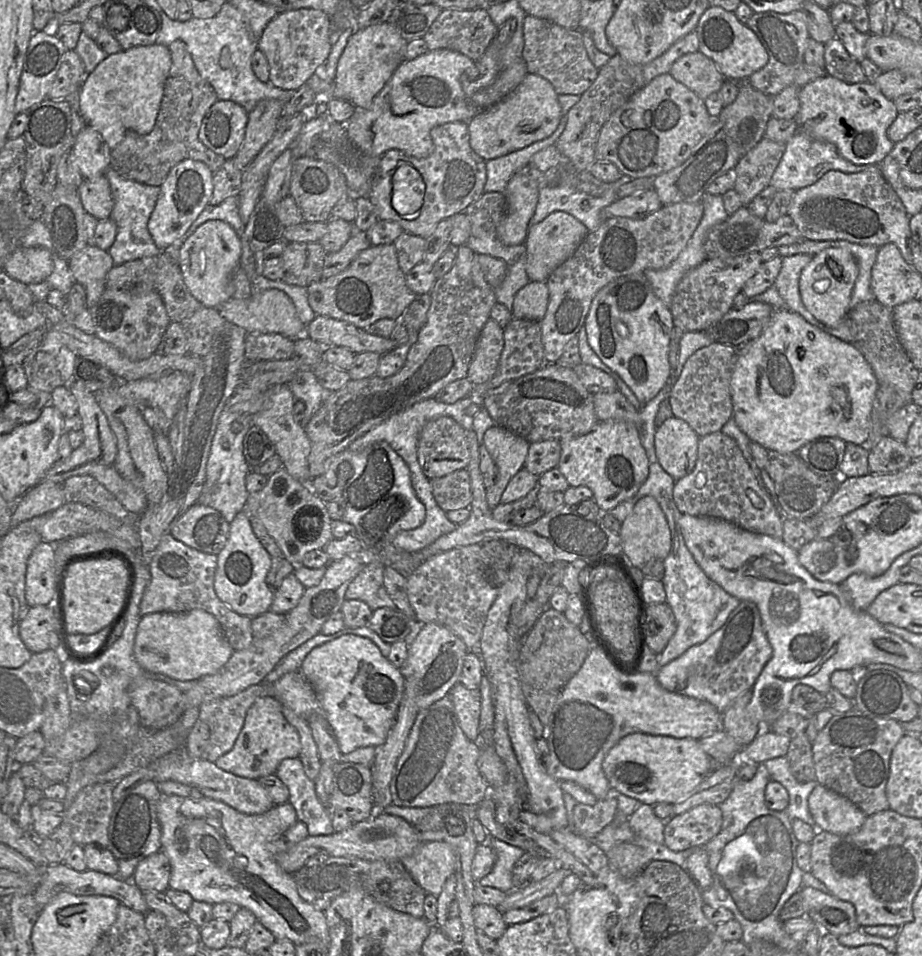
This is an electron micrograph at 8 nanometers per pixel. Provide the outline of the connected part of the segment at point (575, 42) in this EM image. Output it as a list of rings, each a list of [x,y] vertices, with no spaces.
[[[527,15],[523,20],[522,59],[528,73],[548,80],[558,95],[582,95],[594,82],[598,70],[591,62],[580,29],[567,29],[546,19]]]

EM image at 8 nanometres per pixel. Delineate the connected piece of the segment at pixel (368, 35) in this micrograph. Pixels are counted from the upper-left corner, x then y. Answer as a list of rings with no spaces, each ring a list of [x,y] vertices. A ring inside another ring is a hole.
[[[388,22],[355,31],[341,54],[333,80],[333,97],[352,103],[357,109],[368,109],[375,96],[405,60],[406,43]]]

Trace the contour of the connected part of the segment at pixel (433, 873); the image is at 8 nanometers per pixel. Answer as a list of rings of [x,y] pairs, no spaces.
[[[442,841],[422,842],[401,863],[427,894],[437,898],[446,880],[455,873],[453,850]]]

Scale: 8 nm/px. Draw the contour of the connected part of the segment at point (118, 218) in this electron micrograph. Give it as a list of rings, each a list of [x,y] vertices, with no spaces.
[[[111,167],[106,170],[105,176],[110,184],[114,203],[109,218],[117,225],[115,241],[108,249],[108,253],[111,255],[114,264],[119,265],[130,260],[163,253],[164,251],[156,246],[147,228],[149,218],[160,193],[160,187],[126,180]]]

